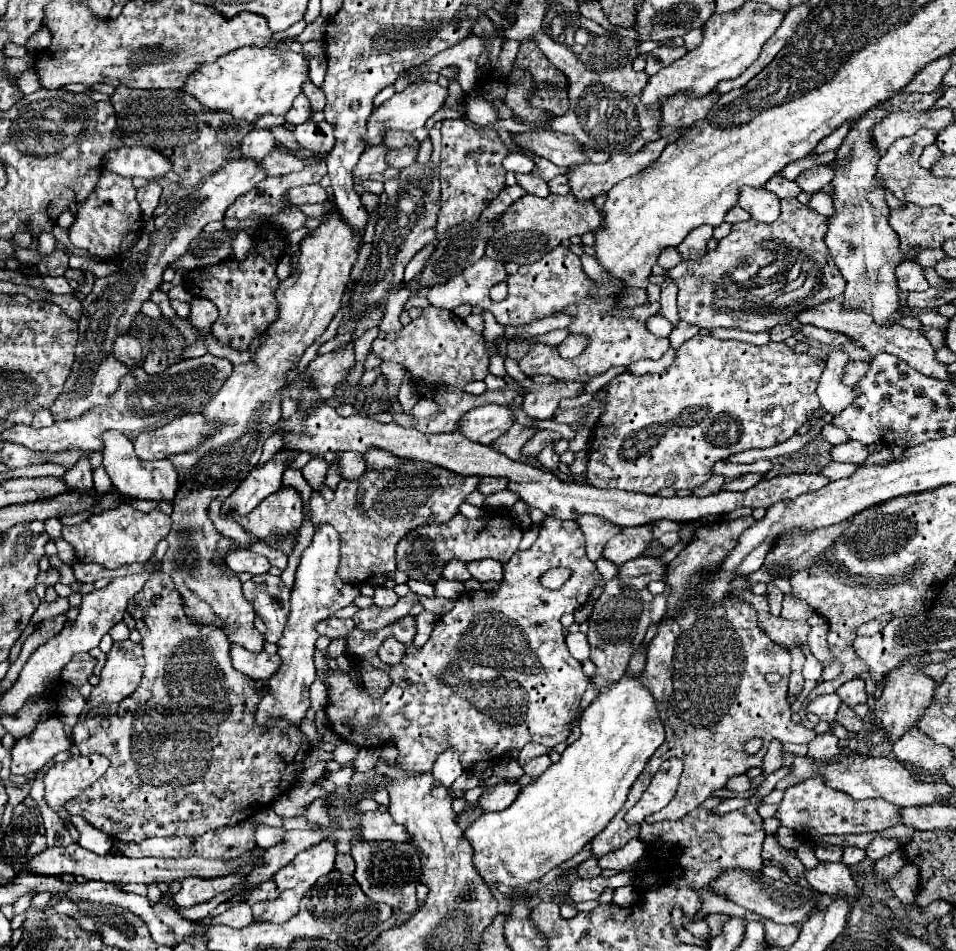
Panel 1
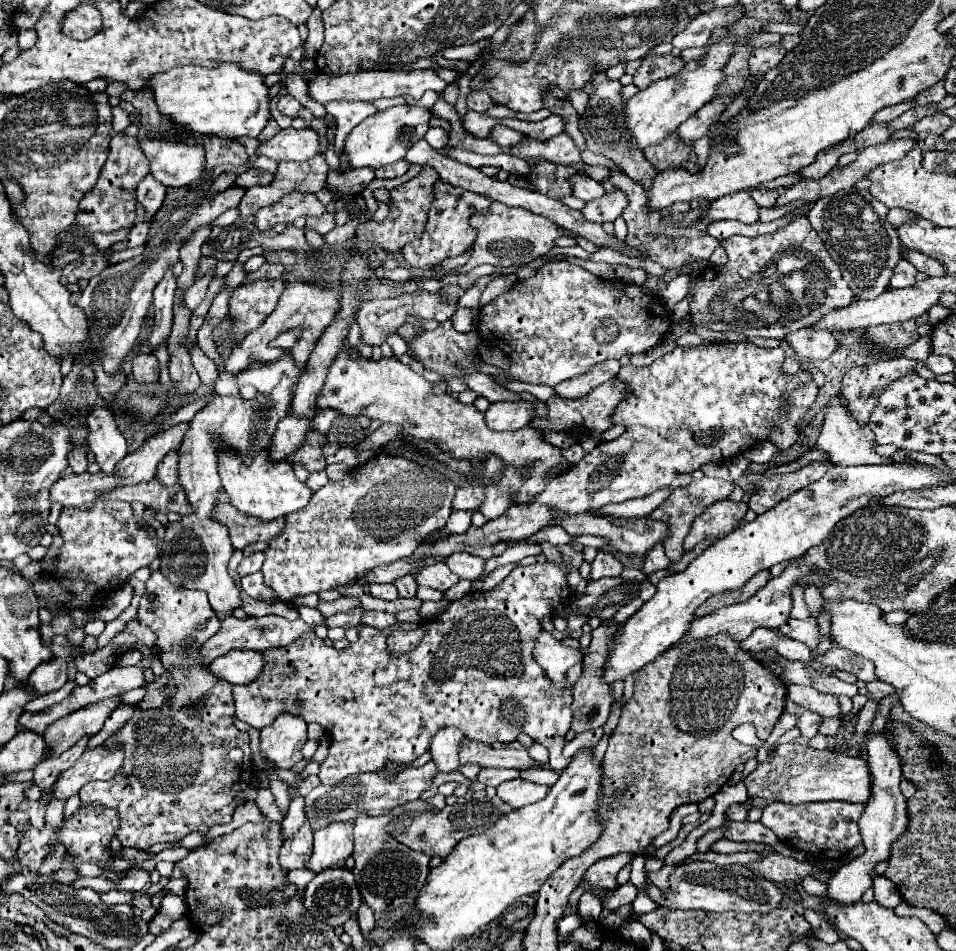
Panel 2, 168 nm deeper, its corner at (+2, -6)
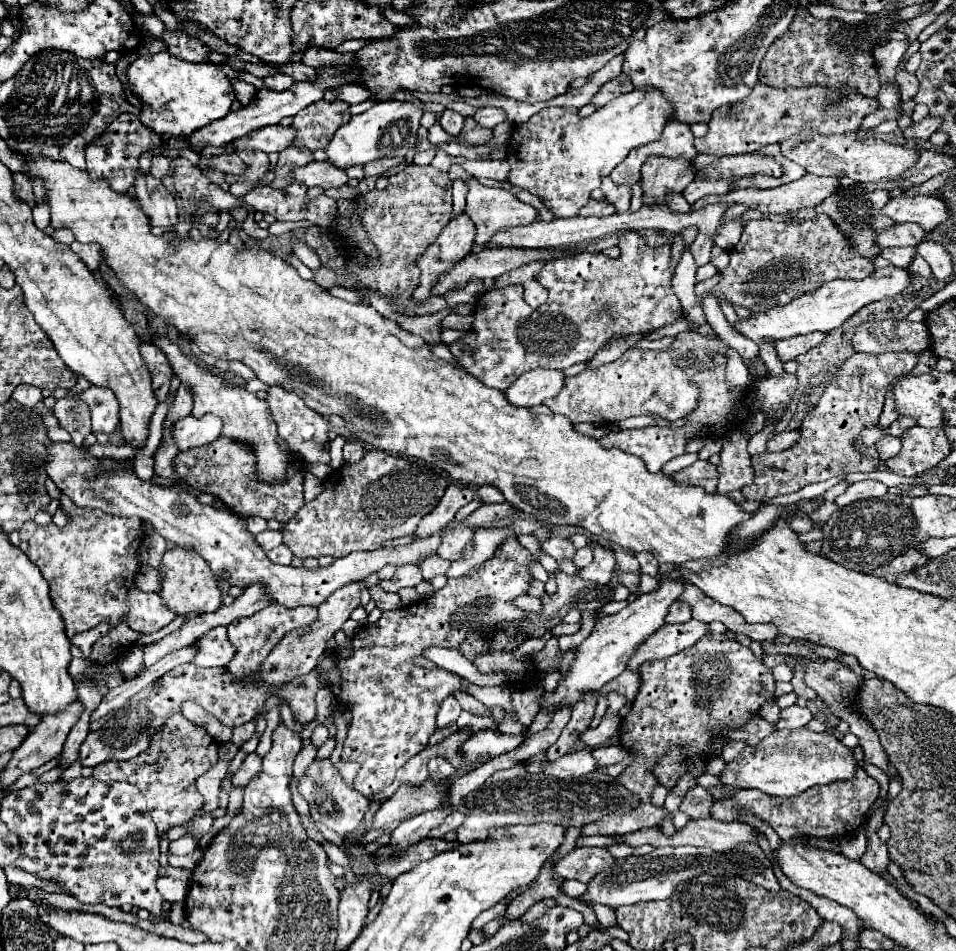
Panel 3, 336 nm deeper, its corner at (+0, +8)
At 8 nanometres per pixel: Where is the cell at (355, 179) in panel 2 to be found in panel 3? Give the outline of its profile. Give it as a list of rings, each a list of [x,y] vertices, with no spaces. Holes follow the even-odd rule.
[[[309,162],[307,166],[291,172],[293,182],[301,182],[305,186],[321,186],[323,190],[327,188],[337,188],[349,182],[347,174],[329,162]]]

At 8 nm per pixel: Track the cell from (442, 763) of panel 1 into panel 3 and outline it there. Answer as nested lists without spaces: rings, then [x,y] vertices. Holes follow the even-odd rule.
[[[449,696],[447,700],[443,700],[441,710],[437,714],[437,728],[445,728],[445,726],[453,724],[459,718],[459,712],[461,712],[461,706],[455,700],[455,696]]]

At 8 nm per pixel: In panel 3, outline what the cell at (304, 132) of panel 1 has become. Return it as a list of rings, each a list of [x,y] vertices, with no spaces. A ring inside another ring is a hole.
[[[265,126],[263,130],[255,130],[255,134],[247,134],[239,140],[233,142],[235,150],[251,148],[251,150],[261,150],[261,152],[281,152],[287,146],[291,146],[295,138],[295,130],[291,126]]]

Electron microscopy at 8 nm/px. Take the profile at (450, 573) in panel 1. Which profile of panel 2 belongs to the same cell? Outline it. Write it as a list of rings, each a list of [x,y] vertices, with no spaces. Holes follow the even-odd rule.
[[[439,562],[439,564],[435,564],[435,566],[423,568],[423,570],[417,574],[415,580],[417,580],[417,584],[421,584],[421,586],[429,586],[429,588],[435,588],[435,590],[445,592],[445,590],[449,590],[451,586],[455,586],[455,584],[459,582],[459,576],[453,574],[453,572],[449,572],[447,564]]]

